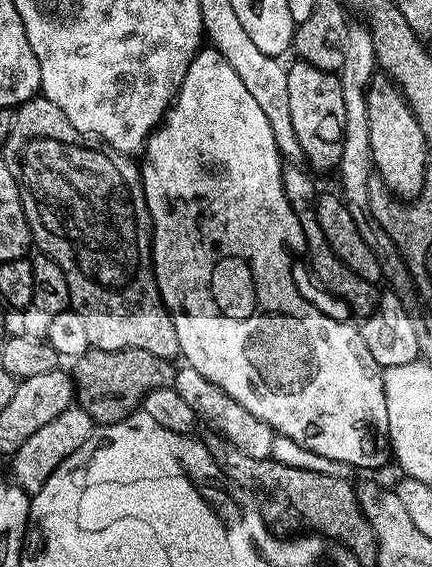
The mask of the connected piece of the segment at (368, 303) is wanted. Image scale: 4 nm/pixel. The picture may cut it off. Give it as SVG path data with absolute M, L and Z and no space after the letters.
M288 165L283 172L285 196L289 196L289 204L301 224L303 245L305 254L308 254L306 257L309 259L311 272L320 286L329 293L335 294L348 305L352 315L366 316L377 305L376 287L369 280L357 276L357 272L353 272L353 268L349 268L345 264L345 260L341 260L341 256L337 256L337 252L333 252L333 248L329 248L329 240L325 240L325 232L321 232L321 224L317 224L317 208L315 207L317 189L315 190L315 182L310 176L312 177L306 169L300 168L298 165Z

